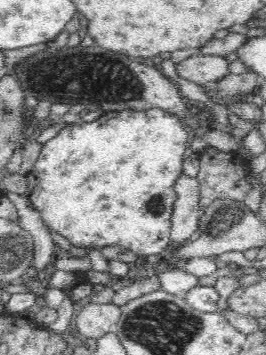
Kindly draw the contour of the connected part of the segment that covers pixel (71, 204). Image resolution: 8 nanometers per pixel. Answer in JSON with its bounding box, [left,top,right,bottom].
[25,107,192,258]

